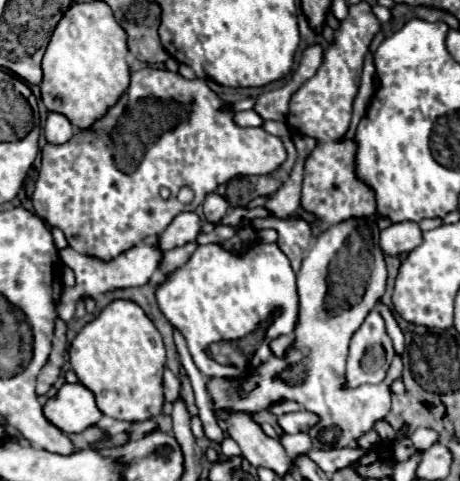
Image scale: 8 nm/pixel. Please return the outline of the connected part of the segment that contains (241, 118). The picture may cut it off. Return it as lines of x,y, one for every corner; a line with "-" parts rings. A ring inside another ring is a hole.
239,111
235,115
235,123
241,127
261,127
263,125
263,117
255,111

